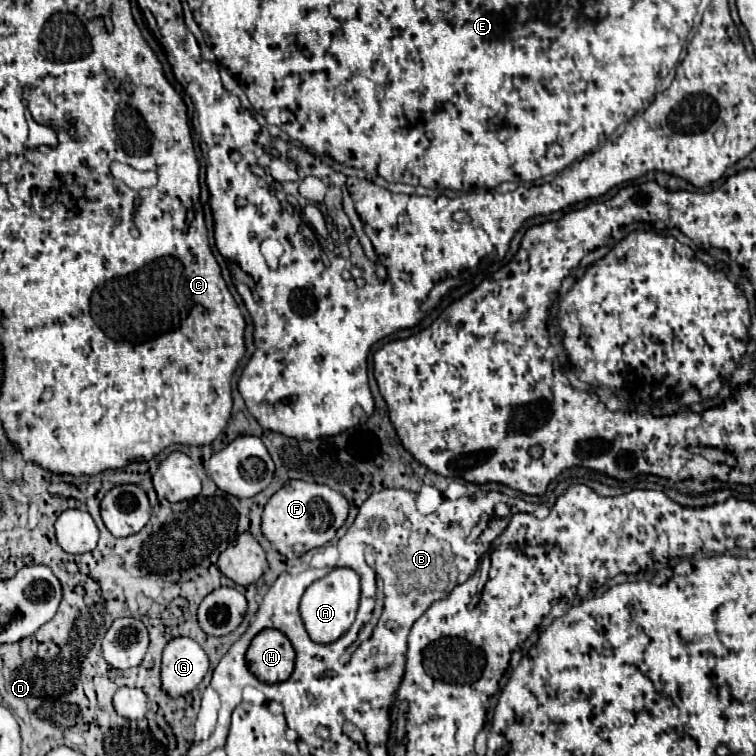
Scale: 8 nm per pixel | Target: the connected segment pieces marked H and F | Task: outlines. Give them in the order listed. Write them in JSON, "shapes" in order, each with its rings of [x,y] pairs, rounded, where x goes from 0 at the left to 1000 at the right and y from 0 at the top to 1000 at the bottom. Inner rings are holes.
{"shapes":[[[[365,832],[344,835],[325,861],[328,885],[347,903],[378,901],[389,888],[389,869],[386,851]]],[[[384,636],[370,649],[365,649],[349,668],[347,708],[376,737],[394,739],[405,729],[431,721],[444,708],[444,700],[452,697],[458,684],[460,663],[455,660],[452,652],[421,639]]]]}

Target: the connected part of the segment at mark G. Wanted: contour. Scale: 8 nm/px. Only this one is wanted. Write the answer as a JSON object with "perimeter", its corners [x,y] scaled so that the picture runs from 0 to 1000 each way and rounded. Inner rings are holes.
{"perimeter":[[[251,843],[228,845],[214,864],[214,911],[225,922],[251,917],[275,888],[275,866]]]}

